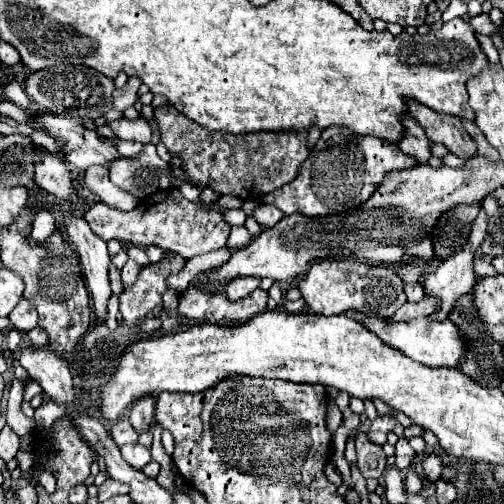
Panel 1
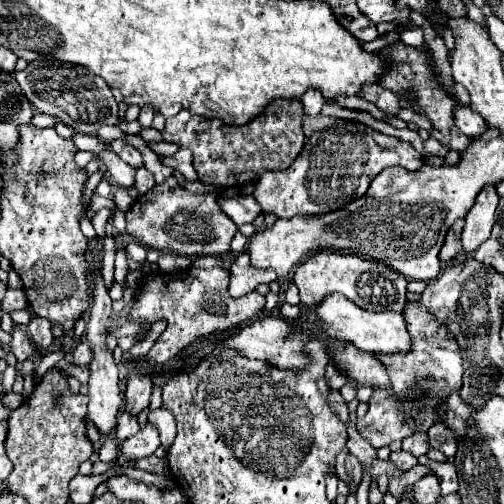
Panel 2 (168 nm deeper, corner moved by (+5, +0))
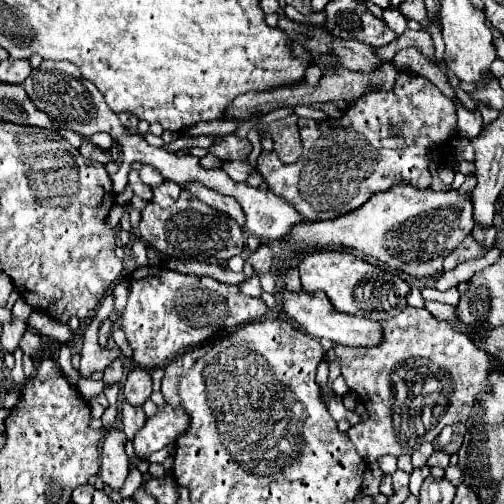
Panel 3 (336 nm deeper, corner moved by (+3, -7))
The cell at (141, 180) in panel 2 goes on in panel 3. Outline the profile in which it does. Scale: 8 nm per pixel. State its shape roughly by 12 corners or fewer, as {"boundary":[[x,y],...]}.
{"boundary":[[176,183],[154,187],[154,203],[172,207],[182,187]]}

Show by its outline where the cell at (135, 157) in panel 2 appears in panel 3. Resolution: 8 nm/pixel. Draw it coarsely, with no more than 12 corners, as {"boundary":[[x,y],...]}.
{"boundary":[[152,165],[140,169],[140,177],[150,187],[164,183],[160,171]]}

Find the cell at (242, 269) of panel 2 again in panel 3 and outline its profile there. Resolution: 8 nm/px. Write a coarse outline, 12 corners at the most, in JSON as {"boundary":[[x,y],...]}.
{"boundary":[[262,245],[248,259],[254,271],[268,273],[274,255],[268,245]]}

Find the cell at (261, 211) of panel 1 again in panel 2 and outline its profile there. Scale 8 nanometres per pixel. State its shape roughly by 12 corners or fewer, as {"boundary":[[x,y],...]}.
{"boundary":[[252,196],[218,200],[222,212],[236,224],[246,224],[262,214]]}

